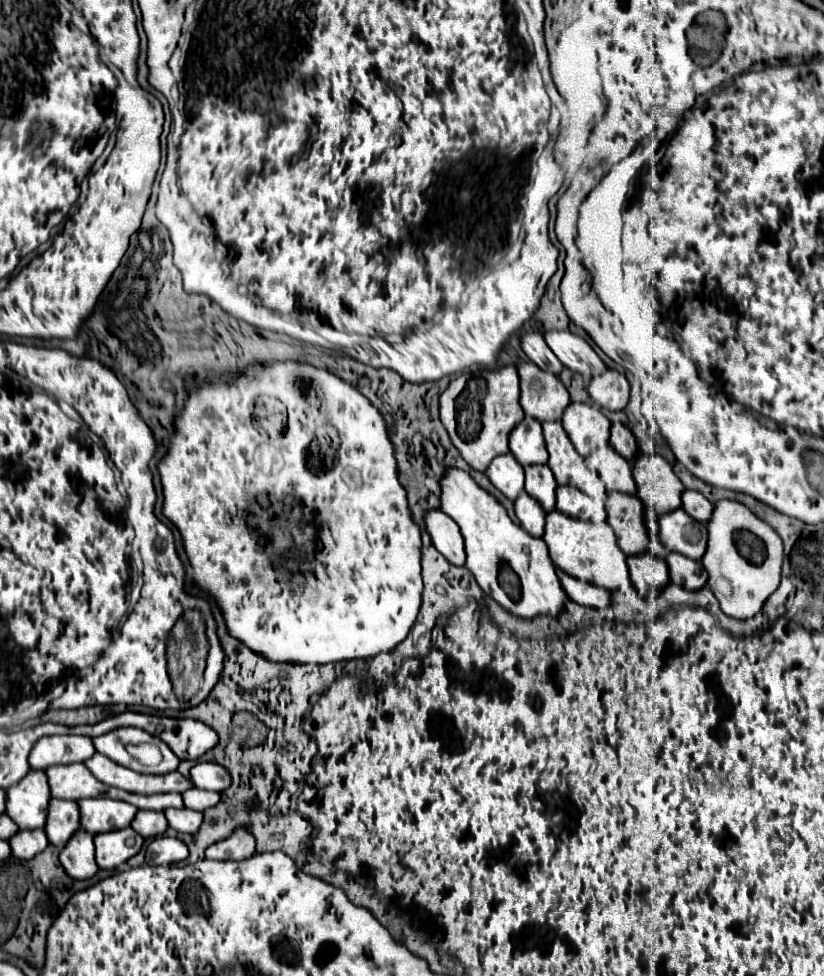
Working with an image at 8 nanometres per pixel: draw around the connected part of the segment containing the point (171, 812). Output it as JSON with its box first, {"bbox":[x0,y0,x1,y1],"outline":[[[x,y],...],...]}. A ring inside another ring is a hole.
{"bbox":[163,809,203,833],"outline":[[[167,809],[163,813],[167,817],[169,827],[173,827],[179,833],[195,833],[203,821],[203,813],[191,809]]]}

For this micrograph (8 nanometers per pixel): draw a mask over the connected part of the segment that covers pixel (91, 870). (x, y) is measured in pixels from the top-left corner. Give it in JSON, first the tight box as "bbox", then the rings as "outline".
{"bbox":[59,831,99,879],"outline":[[[75,831],[71,843],[59,851],[59,861],[67,875],[73,879],[89,879],[93,877],[99,867],[95,863],[95,849],[93,849],[93,835],[87,831]]]}

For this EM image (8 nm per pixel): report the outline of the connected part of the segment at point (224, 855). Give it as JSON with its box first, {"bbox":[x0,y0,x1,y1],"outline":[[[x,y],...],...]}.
{"bbox":[205,829,255,861],"outline":[[[235,829],[227,839],[211,845],[205,851],[207,859],[217,861],[241,861],[255,853],[255,837],[247,829]]]}

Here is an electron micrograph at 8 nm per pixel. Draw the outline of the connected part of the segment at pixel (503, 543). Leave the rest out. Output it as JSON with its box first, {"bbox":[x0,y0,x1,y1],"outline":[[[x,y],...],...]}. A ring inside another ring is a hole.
{"bbox":[441,469,569,619],"outline":[[[449,469],[441,481],[441,489],[443,489],[441,511],[447,513],[459,525],[461,535],[465,539],[467,569],[473,573],[483,593],[495,599],[507,613],[521,619],[533,619],[539,615],[559,617],[565,611],[569,597],[559,583],[559,577],[555,573],[555,567],[551,565],[547,545],[543,543],[543,539],[531,537],[527,535],[525,529],[515,525],[509,519],[505,507],[499,501],[495,501],[495,497],[489,495],[485,489],[477,487],[477,483],[465,471]],[[503,565],[511,567],[519,575],[521,581],[519,603],[511,601],[499,587],[497,575]]]}

